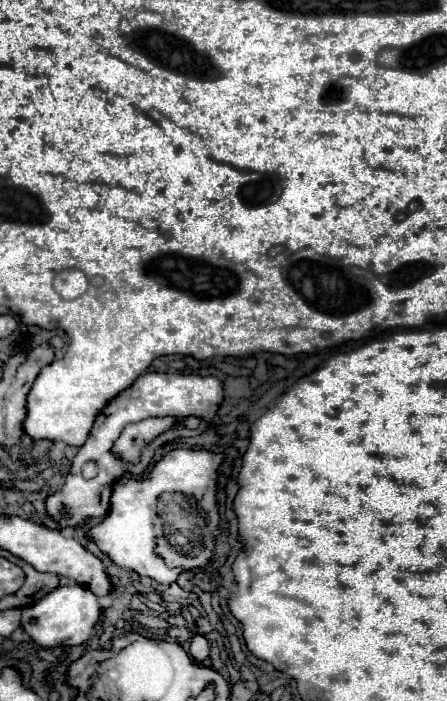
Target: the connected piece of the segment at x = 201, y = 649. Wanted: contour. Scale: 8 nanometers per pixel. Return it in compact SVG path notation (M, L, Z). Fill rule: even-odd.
M198 634L198 636L192 640L192 644L190 644L190 656L194 658L194 662L202 664L202 662L208 660L208 654L210 654L210 646L208 646L208 642L206 642L204 636Z

